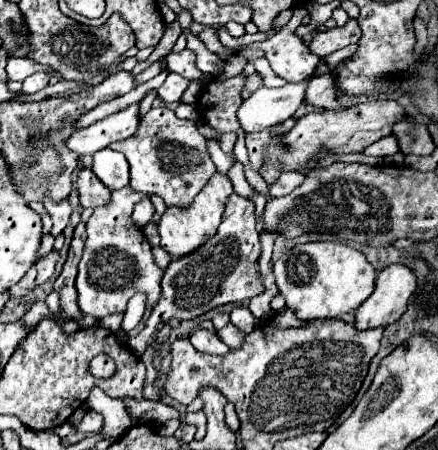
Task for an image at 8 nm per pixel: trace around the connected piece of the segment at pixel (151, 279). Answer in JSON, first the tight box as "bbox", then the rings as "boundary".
{"bbox":[75,185,165,319],"boundary":[[[129,185],[125,189],[117,189],[117,191],[111,193],[109,205],[101,205],[101,209],[95,209],[93,215],[89,217],[89,221],[87,221],[85,251],[83,251],[83,257],[81,257],[81,263],[79,263],[79,275],[77,275],[77,281],[75,281],[75,287],[77,287],[77,293],[79,293],[77,301],[79,301],[79,307],[85,315],[101,319],[105,315],[125,311],[127,301],[135,293],[147,295],[147,307],[149,309],[153,309],[157,305],[157,301],[161,299],[161,277],[163,277],[165,271],[155,263],[151,245],[149,245],[147,237],[143,235],[143,231],[139,227],[135,227],[133,221],[131,221],[133,205],[139,199],[141,199],[141,193],[133,193],[133,189],[129,189]]]}

